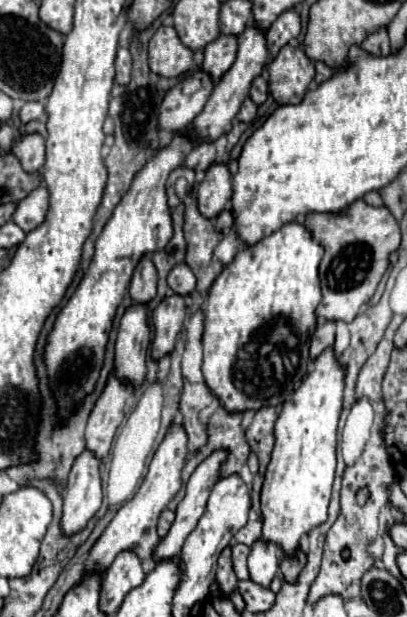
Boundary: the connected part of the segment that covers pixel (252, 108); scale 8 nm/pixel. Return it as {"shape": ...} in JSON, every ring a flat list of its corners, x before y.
{"shape":[[245,98,245,102,241,104,241,110,239,110,239,114,237,114,237,120,241,120,241,122,251,122,251,120,255,118,255,114,257,114,257,106,253,104,251,98]]}

